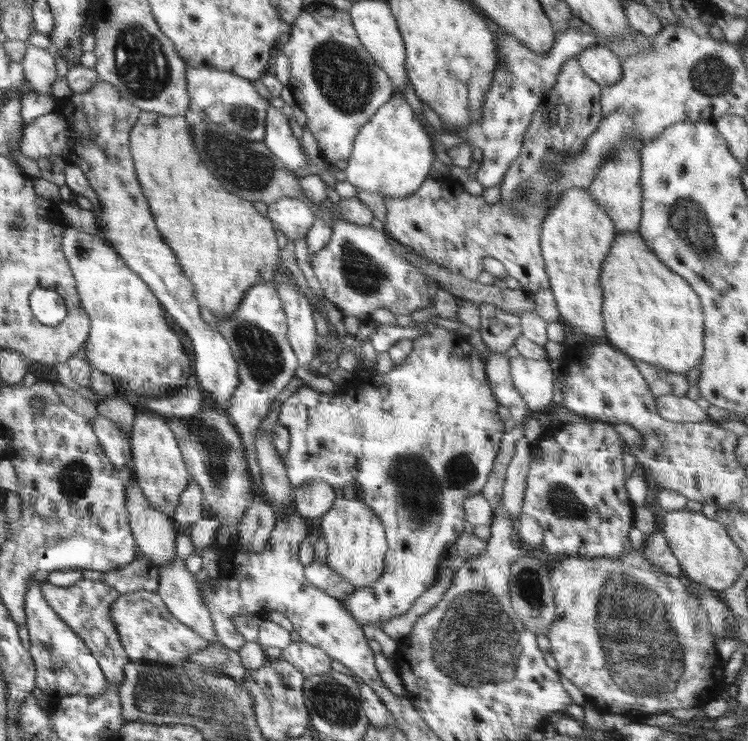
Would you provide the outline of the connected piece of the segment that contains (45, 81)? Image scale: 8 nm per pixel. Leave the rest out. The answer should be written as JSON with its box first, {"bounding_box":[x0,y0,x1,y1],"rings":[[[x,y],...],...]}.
{"bounding_box":[20,45,58,95],"rings":[[[28,45],[20,63],[23,66],[28,87],[36,90],[36,93],[52,95],[52,84],[58,78],[54,53],[51,50]]]}

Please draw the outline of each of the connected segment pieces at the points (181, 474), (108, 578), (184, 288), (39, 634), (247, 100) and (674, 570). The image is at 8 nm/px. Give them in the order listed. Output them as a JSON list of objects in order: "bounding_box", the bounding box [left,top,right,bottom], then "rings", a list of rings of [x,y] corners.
[{"bounding_box":[131,409,190,517],"rings":[[[139,409],[135,415],[131,434],[131,460],[134,462],[137,483],[152,507],[172,517],[180,503],[180,495],[190,481],[178,441],[166,418],[145,409]]]},{"bounding_box":[102,554,158,594],"rings":[[[139,554],[135,560],[123,568],[102,572],[104,583],[120,594],[146,590],[154,592],[158,588],[158,568],[147,556]]]},{"bounding_box":[19,80,238,411],"rings":[[[98,80],[88,92],[84,94],[73,94],[70,97],[58,99],[58,107],[44,116],[39,116],[32,123],[24,126],[22,130],[22,140],[19,149],[26,157],[32,160],[48,158],[48,156],[60,156],[67,163],[76,164],[90,182],[90,188],[94,190],[102,213],[98,213],[101,235],[110,243],[111,247],[124,259],[130,270],[133,270],[140,279],[149,286],[150,291],[158,298],[161,306],[175,321],[182,330],[186,332],[188,338],[192,340],[194,347],[194,362],[192,363],[193,374],[198,379],[200,388],[208,391],[210,402],[220,411],[225,411],[230,404],[230,397],[234,389],[238,387],[238,368],[232,357],[226,339],[210,324],[206,324],[200,317],[200,303],[195,300],[194,285],[182,273],[182,267],[178,263],[176,253],[172,251],[170,245],[162,239],[162,233],[158,231],[154,222],[154,215],[148,208],[146,196],[142,193],[142,185],[138,183],[136,171],[134,171],[134,161],[130,152],[130,132],[136,124],[141,111],[129,100],[123,98],[112,84]]]},{"bounding_box":[25,581,109,699],"rings":[[[30,581],[25,600],[25,634],[28,639],[28,650],[36,668],[36,686],[48,693],[48,696],[60,699],[68,695],[102,696],[109,682],[99,662],[82,638],[68,628],[48,605],[40,589],[41,584],[40,581]]]},{"bounding_box":[185,63,269,141],"rings":[[[188,63],[185,82],[186,91],[190,96],[189,113],[193,118],[219,124],[226,132],[236,133],[249,141],[264,140],[269,100],[256,92],[252,82],[210,65],[192,67]]]},{"bounding_box":[643,533,684,578],"rings":[[[654,533],[646,536],[646,547],[643,553],[650,564],[674,578],[680,578],[684,575],[681,565],[668,548],[666,538],[660,533]]]}]

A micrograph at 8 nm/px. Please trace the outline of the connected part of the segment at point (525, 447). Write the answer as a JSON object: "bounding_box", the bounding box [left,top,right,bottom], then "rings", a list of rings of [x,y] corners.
{"bounding_box":[501,436,532,521],"rings":[[[524,436],[516,442],[514,456],[507,466],[501,500],[506,514],[510,516],[512,521],[523,513],[523,498],[530,461],[532,461],[532,443]]]}

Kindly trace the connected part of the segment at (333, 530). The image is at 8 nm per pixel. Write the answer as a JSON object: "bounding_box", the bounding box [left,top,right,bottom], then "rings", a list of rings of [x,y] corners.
{"bounding_box":[320,496,386,588],"rings":[[[336,496],[332,506],[321,516],[320,528],[327,543],[327,566],[342,575],[346,583],[360,588],[372,585],[382,575],[386,556],[385,528],[370,505],[360,499]]]}

